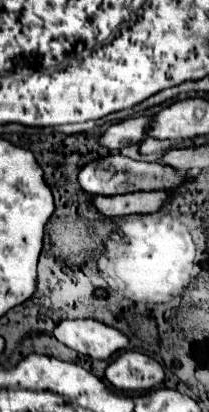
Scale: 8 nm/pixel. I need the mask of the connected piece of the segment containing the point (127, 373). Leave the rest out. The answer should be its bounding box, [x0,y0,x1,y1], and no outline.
[105,350,165,392]

